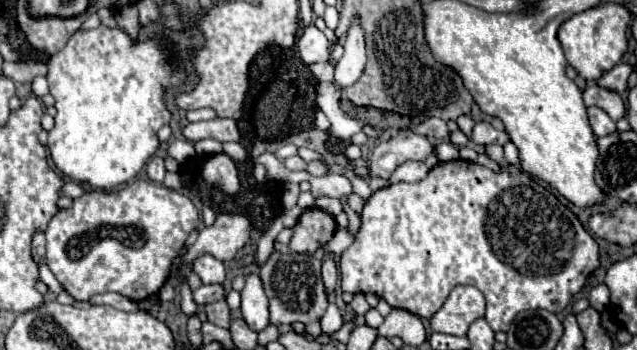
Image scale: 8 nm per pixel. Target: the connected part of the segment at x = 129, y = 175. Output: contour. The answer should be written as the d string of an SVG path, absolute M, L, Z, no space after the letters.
M99 25L97 29L89 29L89 31L83 31L83 29L75 31L75 35L71 35L71 39L67 41L67 45L65 45L61 51L57 51L55 55L51 55L49 61L47 61L47 69L49 69L49 71L47 71L47 81L49 81L51 95L55 97L55 109L57 109L55 125L53 125L53 129L49 131L47 147L49 147L49 153L51 153L51 157L53 157L55 165L57 165L57 169L59 169L63 175L67 175L67 177L71 177L71 179L75 179L75 181L85 181L85 183L91 183L95 189L105 189L105 191L111 189L111 187L117 187L117 185L121 185L121 183L127 183L129 179L133 179L133 177L147 165L147 161L157 153L157 149L159 149L157 131L171 121L171 111L167 109L165 99L163 99L163 97L165 97L165 91L167 91L167 89L177 89L177 87L181 87L181 85L187 81L187 71L185 71L181 59L175 59L175 57L177 57L177 49L175 49L173 41L167 39L165 35L161 35L161 37L149 37L149 39L145 39L145 41L139 41L139 39L131 39L131 37L129 37L123 29L119 29L119 27L109 29L109 27L105 27L105 25Z

